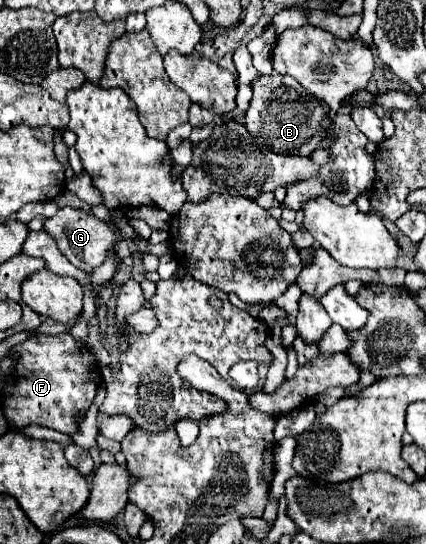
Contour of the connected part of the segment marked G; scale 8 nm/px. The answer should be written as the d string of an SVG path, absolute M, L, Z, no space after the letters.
M61 207L53 217L49 217L45 221L45 231L55 239L57 247L61 249L61 253L81 271L91 273L95 267L103 265L103 261L107 259L109 249L115 245L117 235L115 231L109 227L109 223L97 219L95 215L83 211L83 209L73 209L73 207Z

